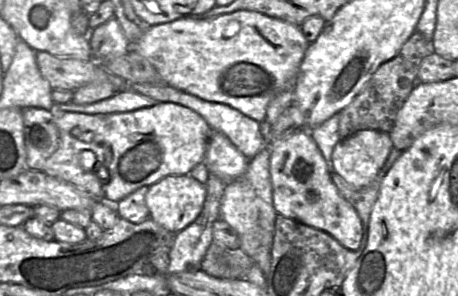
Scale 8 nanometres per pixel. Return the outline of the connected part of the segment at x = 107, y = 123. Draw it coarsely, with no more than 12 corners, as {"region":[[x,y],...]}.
{"region":[[172,102],[55,112],[42,171],[115,206],[204,161],[212,128]]}

